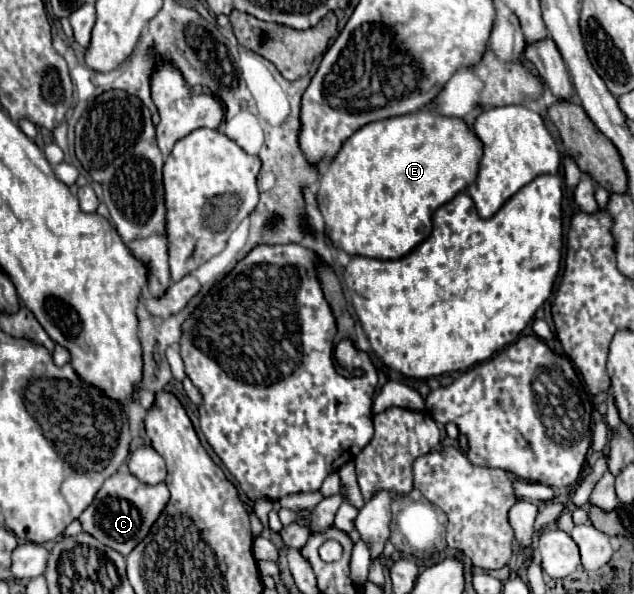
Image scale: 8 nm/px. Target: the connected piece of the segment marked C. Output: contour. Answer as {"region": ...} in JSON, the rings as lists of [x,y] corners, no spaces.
{"region":[[[117,472],[97,492],[93,504],[89,504],[83,514],[79,516],[79,522],[83,526],[83,532],[91,534],[105,546],[117,550],[119,554],[127,556],[149,532],[155,518],[161,514],[163,506],[167,504],[167,486],[155,484],[155,486],[143,486],[135,476],[129,472]]]}

